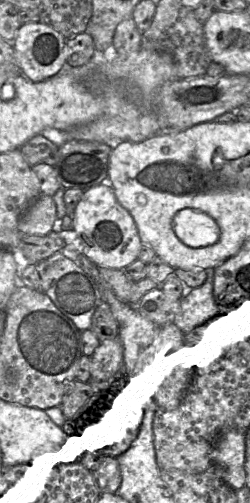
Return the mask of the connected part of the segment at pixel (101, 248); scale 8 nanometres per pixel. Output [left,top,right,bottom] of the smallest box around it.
[73,183,143,269]

